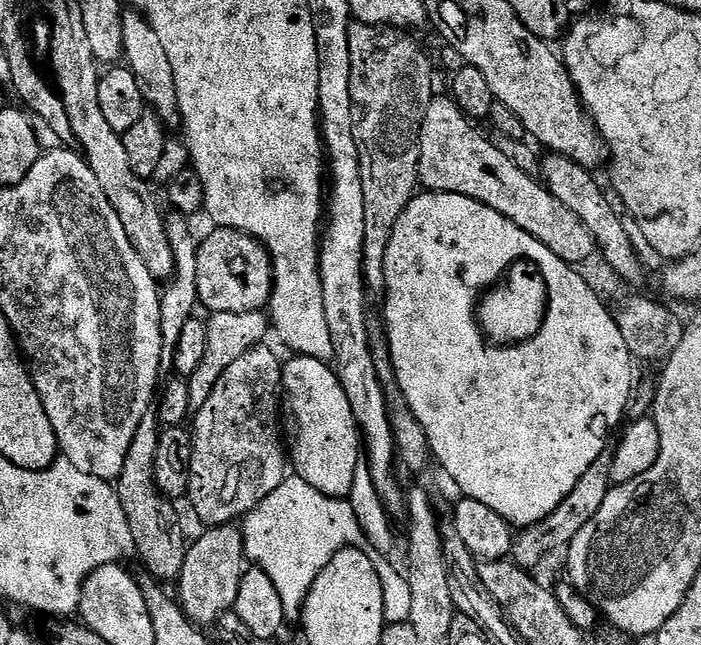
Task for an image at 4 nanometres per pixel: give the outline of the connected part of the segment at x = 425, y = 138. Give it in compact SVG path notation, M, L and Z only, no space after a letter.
M437 95L426 110L420 135L420 184L434 192L453 192L474 198L513 220L522 230L538 238L558 258L581 266L597 255L596 240L586 226L539 179L527 176L505 149L492 144L479 132L477 125L447 95Z

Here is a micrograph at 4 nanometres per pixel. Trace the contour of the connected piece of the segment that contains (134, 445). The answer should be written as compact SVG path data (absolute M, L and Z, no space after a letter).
M155 415L145 416L134 434L134 442L130 442L130 450L126 450L126 462L122 462L122 474L116 477L114 487L118 498L122 502L122 510L126 510L126 518L130 522L130 530L134 534L139 551L144 552L148 559L147 571L161 581L175 581L183 570L184 559L188 553L189 537L184 537L184 524L176 513L177 505L160 492L155 478L155 466L158 462L158 438L162 431L162 425Z

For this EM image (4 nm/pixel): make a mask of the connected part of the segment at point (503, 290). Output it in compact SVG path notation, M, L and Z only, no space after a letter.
M538 260L536 266L522 262L512 270L506 286L488 288L486 294L481 295L476 311L479 313L480 328L487 334L489 343L500 347L520 343L538 326L548 324L549 317L544 316L544 282L540 276L542 272L544 264Z

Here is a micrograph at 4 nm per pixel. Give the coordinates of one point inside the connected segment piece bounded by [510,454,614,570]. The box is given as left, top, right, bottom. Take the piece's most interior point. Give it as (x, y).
(532, 544)

